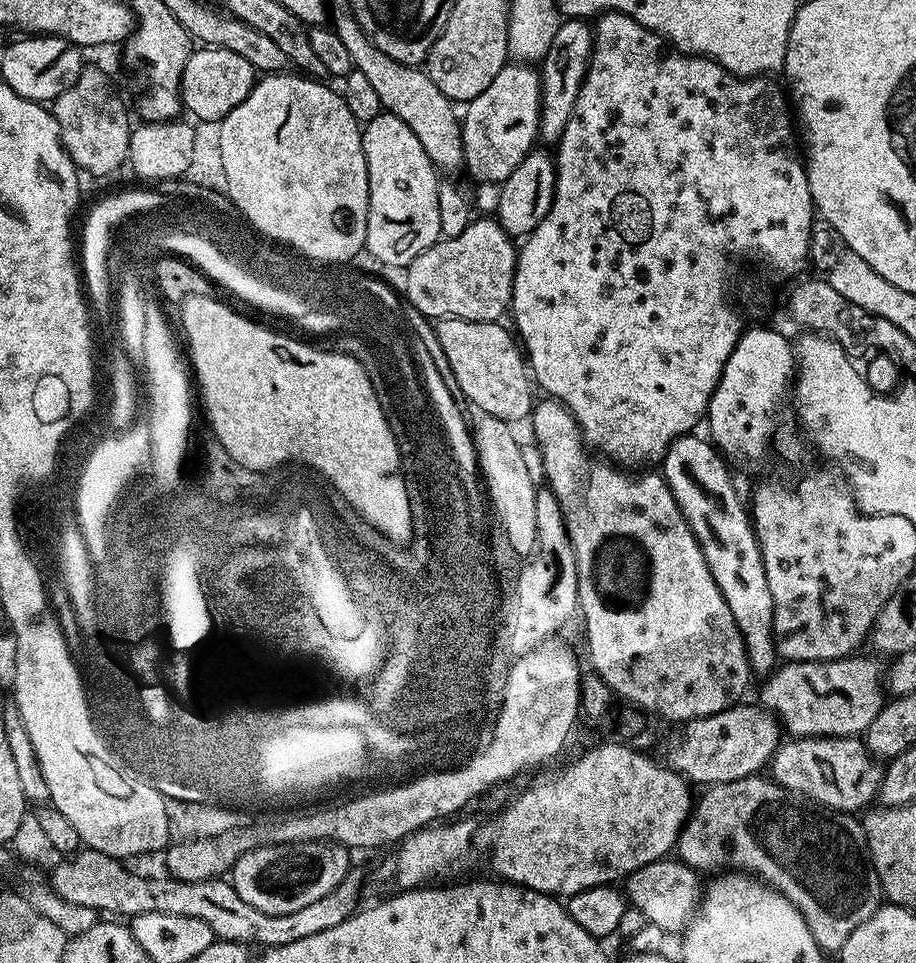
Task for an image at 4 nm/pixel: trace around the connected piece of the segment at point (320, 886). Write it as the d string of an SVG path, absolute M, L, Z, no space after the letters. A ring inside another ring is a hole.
M328 842L314 844L277 844L261 846L242 853L230 869L230 882L238 894L250 906L264 908L264 884L268 884L268 892L272 896L280 896L276 900L276 908L282 912L293 912L302 906L310 906L310 902L318 902L322 894L330 894L338 882L350 870L348 864L349 849L333 846Z

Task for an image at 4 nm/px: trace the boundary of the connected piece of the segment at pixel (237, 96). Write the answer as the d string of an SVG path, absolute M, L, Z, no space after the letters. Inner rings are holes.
M200 46L189 56L182 70L180 79L180 102L197 121L221 121L234 106L238 106L250 94L256 84L258 73L256 69L242 58L242 54L234 54L234 50Z

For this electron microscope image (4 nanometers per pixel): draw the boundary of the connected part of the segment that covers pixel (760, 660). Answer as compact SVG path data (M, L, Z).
M696 435L678 436L668 445L662 457L662 475L678 510L696 535L706 566L718 590L726 598L726 606L730 606L730 614L734 614L734 622L744 639L749 669L753 673L768 674L777 667L778 653L776 637L772 635L774 602L770 582L766 582L760 543L752 530L745 501L744 504L740 501L732 485L729 461L717 451L711 439Z

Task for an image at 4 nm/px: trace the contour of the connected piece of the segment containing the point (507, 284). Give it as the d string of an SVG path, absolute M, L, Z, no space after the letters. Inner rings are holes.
M473 219L471 224L458 234L458 238L439 239L430 245L406 269L403 291L406 300L419 315L425 318L451 318L453 320L483 320L496 322L500 315L509 311L512 303L512 287L516 273L517 245L513 237L495 219Z

